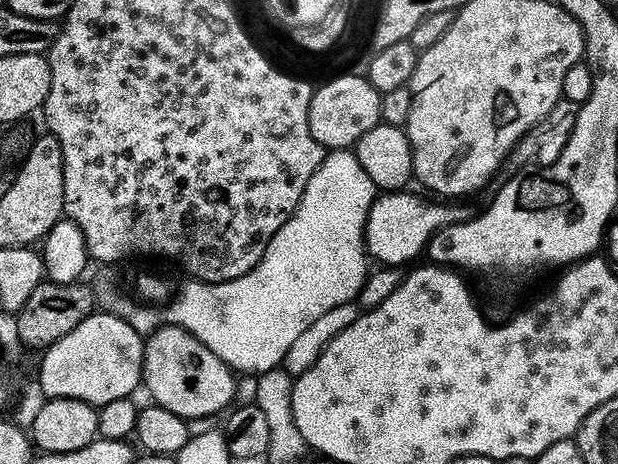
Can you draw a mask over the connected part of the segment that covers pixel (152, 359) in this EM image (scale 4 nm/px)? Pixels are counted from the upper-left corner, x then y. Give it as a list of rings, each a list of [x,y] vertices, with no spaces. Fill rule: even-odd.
[[[158,326],[144,340],[142,384],[150,391],[149,399],[164,406],[164,410],[172,410],[172,414],[180,414],[188,422],[217,412],[225,413],[234,400],[235,373],[192,333],[177,326],[165,327]]]

